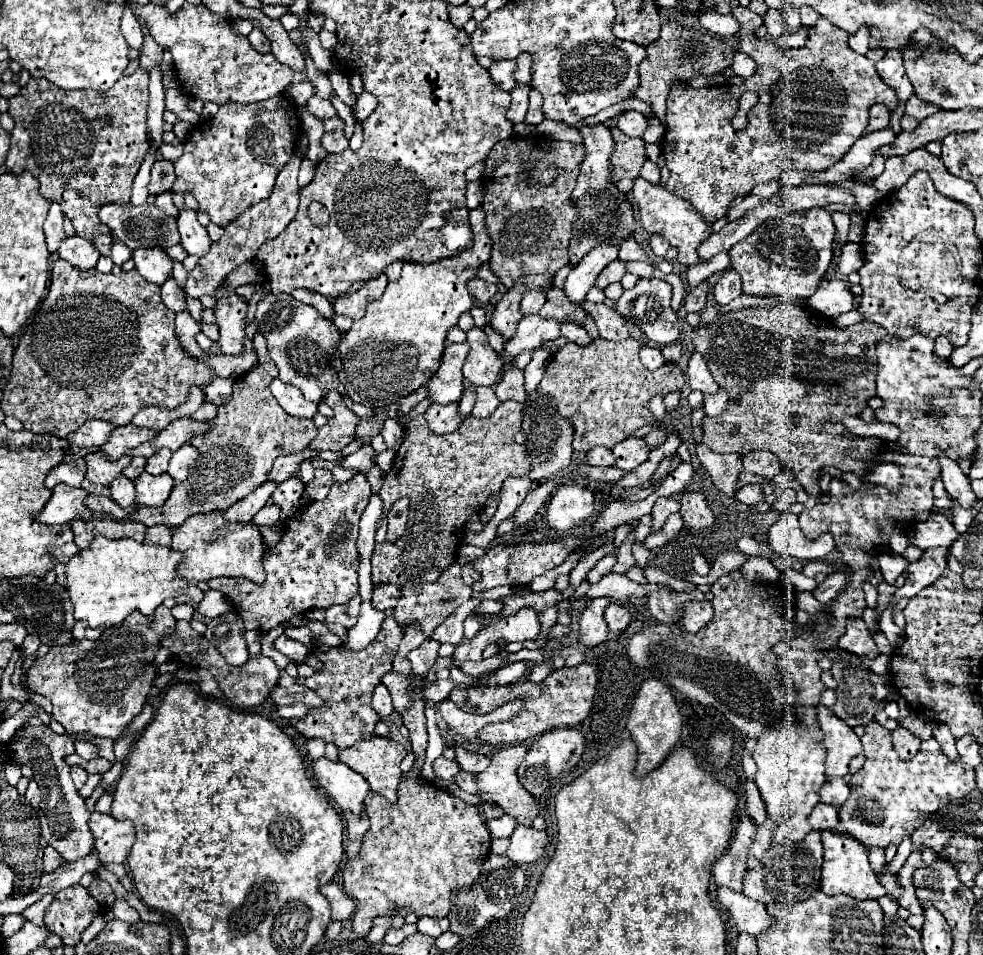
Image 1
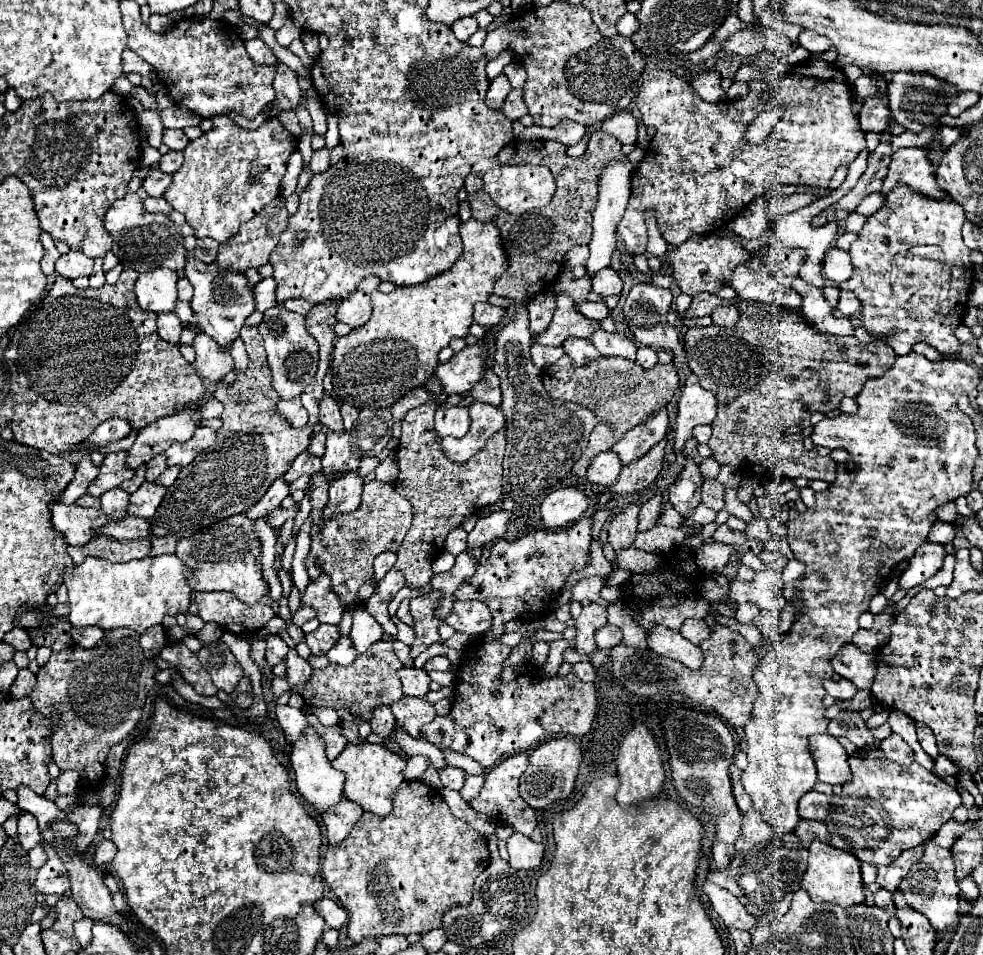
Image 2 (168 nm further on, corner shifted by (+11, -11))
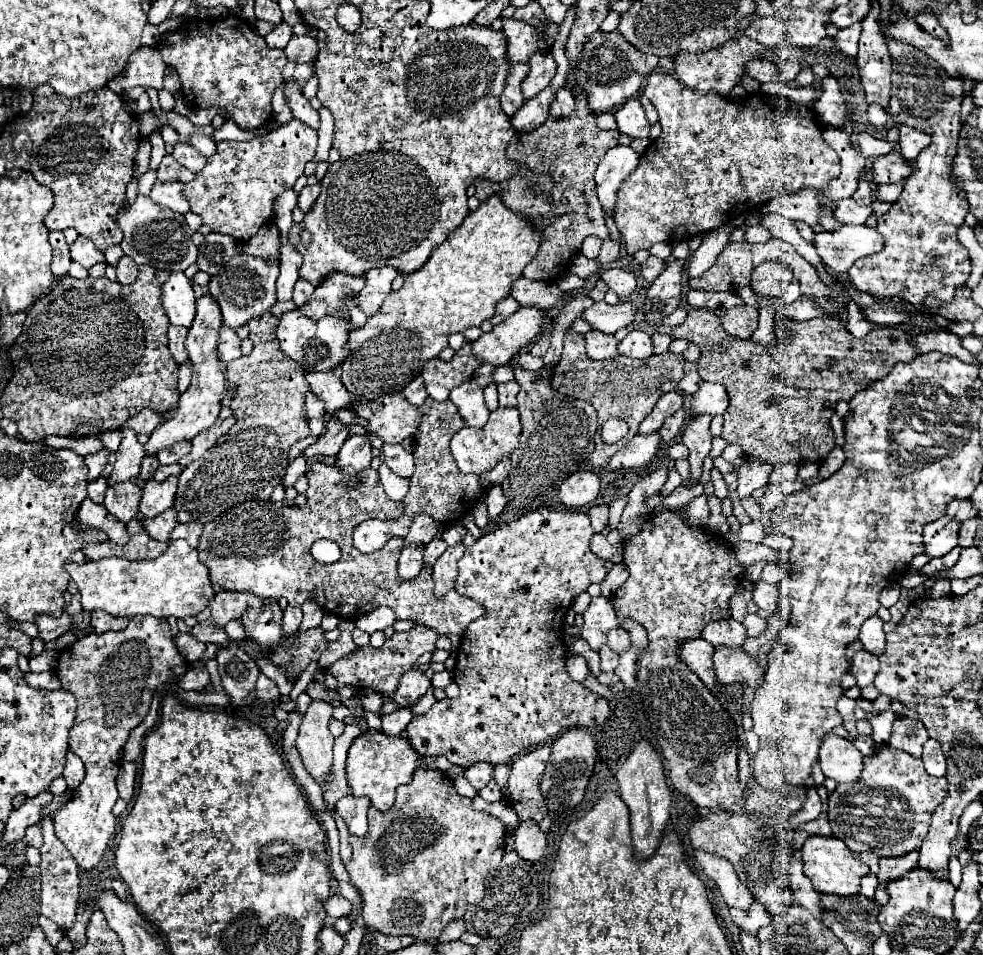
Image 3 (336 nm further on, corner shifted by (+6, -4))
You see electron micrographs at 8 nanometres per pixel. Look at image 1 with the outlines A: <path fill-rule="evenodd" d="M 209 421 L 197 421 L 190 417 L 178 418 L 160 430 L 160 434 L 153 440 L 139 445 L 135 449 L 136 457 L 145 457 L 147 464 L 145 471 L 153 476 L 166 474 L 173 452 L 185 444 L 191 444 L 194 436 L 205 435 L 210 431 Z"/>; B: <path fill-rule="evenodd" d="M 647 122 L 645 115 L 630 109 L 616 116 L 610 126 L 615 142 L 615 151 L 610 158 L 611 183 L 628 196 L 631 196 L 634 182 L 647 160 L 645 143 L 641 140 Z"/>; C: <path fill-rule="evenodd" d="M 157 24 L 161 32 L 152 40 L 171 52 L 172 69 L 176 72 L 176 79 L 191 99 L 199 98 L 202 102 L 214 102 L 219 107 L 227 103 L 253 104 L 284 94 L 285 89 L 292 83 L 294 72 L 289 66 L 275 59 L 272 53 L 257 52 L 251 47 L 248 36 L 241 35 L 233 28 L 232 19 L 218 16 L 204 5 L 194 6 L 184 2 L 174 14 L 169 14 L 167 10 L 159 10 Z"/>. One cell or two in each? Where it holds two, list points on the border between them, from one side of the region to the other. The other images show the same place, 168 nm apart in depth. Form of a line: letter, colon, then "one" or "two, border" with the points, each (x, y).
A: two, border (173, 451), (163, 446), (146, 459)
B: two, border (613, 123), (625, 134), (640, 138)
C: one

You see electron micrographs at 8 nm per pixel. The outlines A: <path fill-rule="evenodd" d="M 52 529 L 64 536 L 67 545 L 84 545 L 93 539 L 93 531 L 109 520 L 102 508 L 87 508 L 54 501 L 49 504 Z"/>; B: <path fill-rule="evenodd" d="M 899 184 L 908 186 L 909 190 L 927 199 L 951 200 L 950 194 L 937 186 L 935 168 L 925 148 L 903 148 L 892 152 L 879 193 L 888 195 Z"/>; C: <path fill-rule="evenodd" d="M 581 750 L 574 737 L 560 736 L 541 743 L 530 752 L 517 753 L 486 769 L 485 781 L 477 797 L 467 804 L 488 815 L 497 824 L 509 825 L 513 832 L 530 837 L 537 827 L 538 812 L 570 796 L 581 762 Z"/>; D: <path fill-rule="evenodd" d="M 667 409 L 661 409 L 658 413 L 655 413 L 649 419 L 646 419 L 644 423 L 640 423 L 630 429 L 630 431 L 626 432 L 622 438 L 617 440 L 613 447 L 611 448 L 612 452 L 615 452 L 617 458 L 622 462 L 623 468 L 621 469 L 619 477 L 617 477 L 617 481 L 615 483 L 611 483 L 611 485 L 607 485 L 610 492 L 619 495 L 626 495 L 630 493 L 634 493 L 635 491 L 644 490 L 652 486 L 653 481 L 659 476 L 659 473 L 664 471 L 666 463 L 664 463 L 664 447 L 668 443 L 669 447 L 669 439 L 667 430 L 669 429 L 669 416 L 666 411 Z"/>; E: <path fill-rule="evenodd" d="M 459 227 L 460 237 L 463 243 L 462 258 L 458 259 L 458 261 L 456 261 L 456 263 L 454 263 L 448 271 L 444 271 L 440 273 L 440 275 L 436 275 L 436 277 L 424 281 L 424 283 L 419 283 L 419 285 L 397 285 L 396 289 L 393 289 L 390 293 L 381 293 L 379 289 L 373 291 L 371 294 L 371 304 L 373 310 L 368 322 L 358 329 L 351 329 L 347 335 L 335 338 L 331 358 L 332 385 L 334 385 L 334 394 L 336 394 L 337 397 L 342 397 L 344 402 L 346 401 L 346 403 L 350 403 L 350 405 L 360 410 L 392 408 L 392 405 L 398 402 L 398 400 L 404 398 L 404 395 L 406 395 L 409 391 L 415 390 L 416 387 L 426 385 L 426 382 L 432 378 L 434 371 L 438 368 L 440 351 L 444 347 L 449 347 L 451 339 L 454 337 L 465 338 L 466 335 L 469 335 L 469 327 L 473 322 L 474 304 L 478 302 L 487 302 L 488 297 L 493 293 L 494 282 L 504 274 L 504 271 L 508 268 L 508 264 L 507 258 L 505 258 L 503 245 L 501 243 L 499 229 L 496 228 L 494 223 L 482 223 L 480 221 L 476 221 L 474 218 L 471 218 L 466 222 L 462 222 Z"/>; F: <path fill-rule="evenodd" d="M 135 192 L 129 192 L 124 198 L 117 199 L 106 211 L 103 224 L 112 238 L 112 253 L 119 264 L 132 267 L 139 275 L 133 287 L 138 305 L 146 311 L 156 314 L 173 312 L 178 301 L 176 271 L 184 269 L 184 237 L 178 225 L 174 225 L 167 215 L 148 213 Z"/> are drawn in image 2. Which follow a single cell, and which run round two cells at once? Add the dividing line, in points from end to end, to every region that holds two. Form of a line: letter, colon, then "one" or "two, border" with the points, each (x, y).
A: one
B: one
C: two, border (528, 753), (527, 766), (518, 780), (518, 791), (523, 800), (538, 811)
D: two, border (667, 437), (665, 436), (658, 441), (641, 457), (623, 466)
E: one
F: two, border (175, 271), (172, 268), (158, 266), (139, 272)

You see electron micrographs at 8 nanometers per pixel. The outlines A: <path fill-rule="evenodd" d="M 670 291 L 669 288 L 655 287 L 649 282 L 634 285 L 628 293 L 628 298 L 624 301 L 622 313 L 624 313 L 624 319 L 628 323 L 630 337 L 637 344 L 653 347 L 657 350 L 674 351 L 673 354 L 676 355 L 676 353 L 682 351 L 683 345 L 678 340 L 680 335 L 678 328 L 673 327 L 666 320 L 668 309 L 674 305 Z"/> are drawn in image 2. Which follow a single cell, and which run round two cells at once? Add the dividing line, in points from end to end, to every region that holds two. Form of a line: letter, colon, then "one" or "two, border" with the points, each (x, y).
A: one

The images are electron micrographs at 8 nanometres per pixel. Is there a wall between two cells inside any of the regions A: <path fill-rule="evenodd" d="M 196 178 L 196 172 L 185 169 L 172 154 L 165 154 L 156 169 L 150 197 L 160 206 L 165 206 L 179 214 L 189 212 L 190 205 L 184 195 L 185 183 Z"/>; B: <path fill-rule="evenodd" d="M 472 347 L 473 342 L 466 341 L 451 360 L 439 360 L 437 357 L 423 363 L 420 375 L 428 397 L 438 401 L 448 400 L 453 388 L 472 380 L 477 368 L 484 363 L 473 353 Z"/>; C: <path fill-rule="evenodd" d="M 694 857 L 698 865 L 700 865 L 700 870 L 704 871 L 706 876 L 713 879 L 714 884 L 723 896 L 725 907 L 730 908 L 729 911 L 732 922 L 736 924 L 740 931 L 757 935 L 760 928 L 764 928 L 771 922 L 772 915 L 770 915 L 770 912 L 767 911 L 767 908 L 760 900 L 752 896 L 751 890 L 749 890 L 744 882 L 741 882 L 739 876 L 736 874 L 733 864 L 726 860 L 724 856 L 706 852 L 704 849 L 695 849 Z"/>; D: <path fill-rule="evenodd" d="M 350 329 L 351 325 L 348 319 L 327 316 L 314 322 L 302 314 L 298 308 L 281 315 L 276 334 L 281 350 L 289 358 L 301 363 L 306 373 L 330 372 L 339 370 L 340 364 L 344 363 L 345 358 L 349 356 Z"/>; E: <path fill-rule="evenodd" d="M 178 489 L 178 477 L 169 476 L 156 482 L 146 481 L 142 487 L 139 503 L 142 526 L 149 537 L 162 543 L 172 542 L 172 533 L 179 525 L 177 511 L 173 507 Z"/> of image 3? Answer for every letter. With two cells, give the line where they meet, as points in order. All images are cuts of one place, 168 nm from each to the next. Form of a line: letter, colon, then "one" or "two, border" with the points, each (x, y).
A: two, border (156, 180), (169, 181), (176, 179), (184, 183)
B: one
C: two, border (754, 898), (747, 908), (733, 907), (730, 909)
D: one
E: two, border (171, 508), (151, 518), (143, 518)

